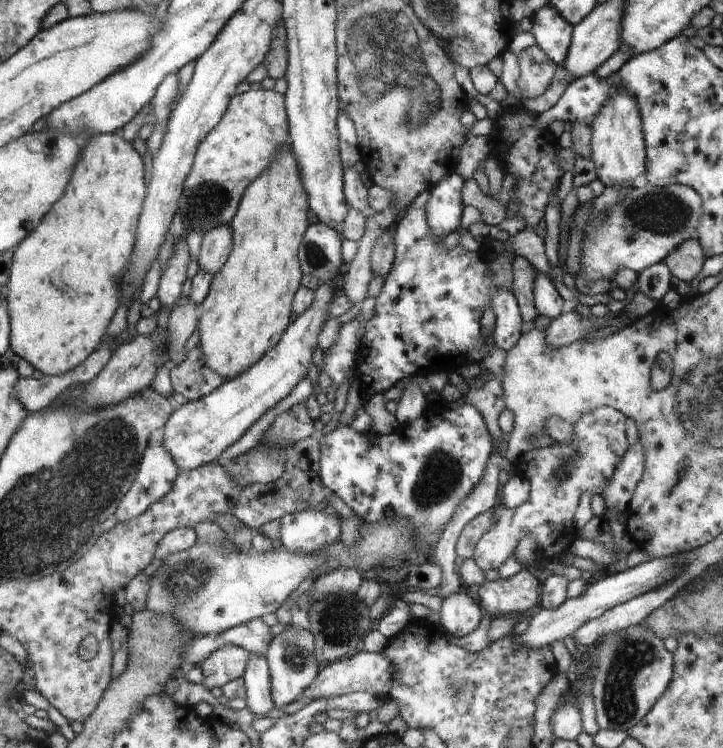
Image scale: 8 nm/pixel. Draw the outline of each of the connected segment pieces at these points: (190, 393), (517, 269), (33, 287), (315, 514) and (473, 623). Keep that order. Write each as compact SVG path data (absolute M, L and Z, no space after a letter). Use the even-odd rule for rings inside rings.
M195 347L176 366L170 366L173 390L180 392L186 400L197 401L213 392L224 380L205 363L201 350Z
M515 256L513 262L513 295L517 298L518 306L521 309L522 321L521 332L525 333L534 329L534 320L539 312L536 310L534 295L533 295L533 282L536 268L533 267L527 260Z
M100 133L91 139L89 148L86 149L86 158L82 160L82 166L78 166L78 174L74 174L72 182L70 182L70 194L66 198L62 198L62 202L58 202L58 206L54 206L54 214L50 214L50 218L46 218L46 222L42 222L42 226L31 234L25 241L22 241L17 251L14 253L13 267L11 269L10 280L8 283L9 293L8 306L11 314L11 345L12 349L21 357L26 359L36 369L41 370L48 378L53 376L62 376L70 371L77 369L83 365L103 344L102 340L120 308L123 301L123 284L126 274L129 272L130 265L133 264L133 257L137 249L137 238L139 237L138 230L141 228L141 218L145 212L146 197L149 196L150 186L146 186L146 158L134 146L134 142L124 140L123 136L118 136L116 133ZM52 268L64 268L64 276L70 288L74 288L78 292L78 298L72 298L70 294L62 292L60 288L54 286L52 282Z
M327 501L329 508L326 511L315 511L314 509L304 509L296 511L292 515L284 515L280 522L282 548L289 553L297 554L301 557L312 557L316 553L324 551L327 547L338 543L341 540L341 516Z
M460 588L458 592L443 598L438 616L448 634L461 637L476 630L483 615L484 610L477 598L468 590Z

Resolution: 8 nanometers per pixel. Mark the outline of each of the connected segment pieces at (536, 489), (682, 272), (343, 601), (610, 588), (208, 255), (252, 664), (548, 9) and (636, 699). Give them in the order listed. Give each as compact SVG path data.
M598 407L585 414L574 425L575 440L570 444L554 442L526 453L526 472L522 473L530 483L530 497L515 509L497 507L493 509L495 526L484 534L473 550L473 559L480 570L500 568L513 556L518 542L532 534L538 543L538 557L558 556L570 546L570 520L574 524L574 512L584 492L602 494L612 481L613 474L622 456L626 454L626 416L614 407Z
M696 238L682 243L665 258L664 264L680 280L691 281L700 274L704 264L704 249Z
M337 592L329 594L324 601L318 601L309 608L310 626L315 642L315 657L321 664L352 656L363 650L364 637L370 631L370 610L355 594Z
M680 555L656 557L649 562L642 563L636 567L628 568L614 575L608 575L603 580L592 584L586 592L576 596L576 598L566 599L558 608L554 610L542 609L535 613L528 622L528 631L517 636L517 641L525 647L540 648L541 646L552 645L555 640L562 640L568 635L572 635L583 624L602 616L604 612L625 603L627 600L648 592L651 588L670 580L679 571Z
M216 225L203 234L200 254L197 257L199 268L214 276L224 266L230 250L232 250L232 228Z
M250 654L250 662L247 663L244 677L247 695L243 705L250 709L254 719L264 718L273 708L269 666L266 657Z
M550 3L533 14L531 33L536 44L558 66L562 66L571 45L572 26Z
M643 624L632 625L597 642L600 658L594 667L592 696L600 729L627 732L640 723L668 690L675 673L673 653Z

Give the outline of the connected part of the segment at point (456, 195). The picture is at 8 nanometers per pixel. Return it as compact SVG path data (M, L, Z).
M450 174L449 177L443 178L434 190L425 194L429 198L426 205L427 222L436 241L442 242L445 236L454 232L460 224L460 190L464 181L459 174Z

